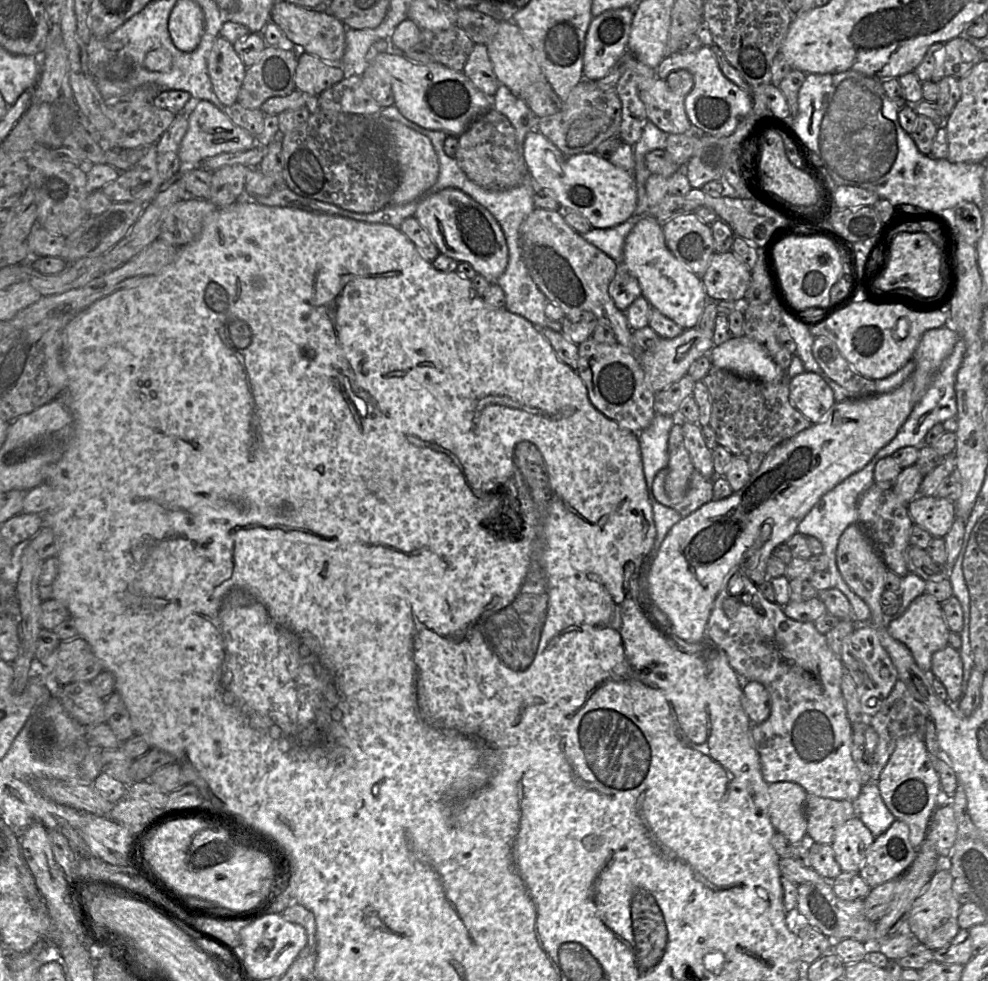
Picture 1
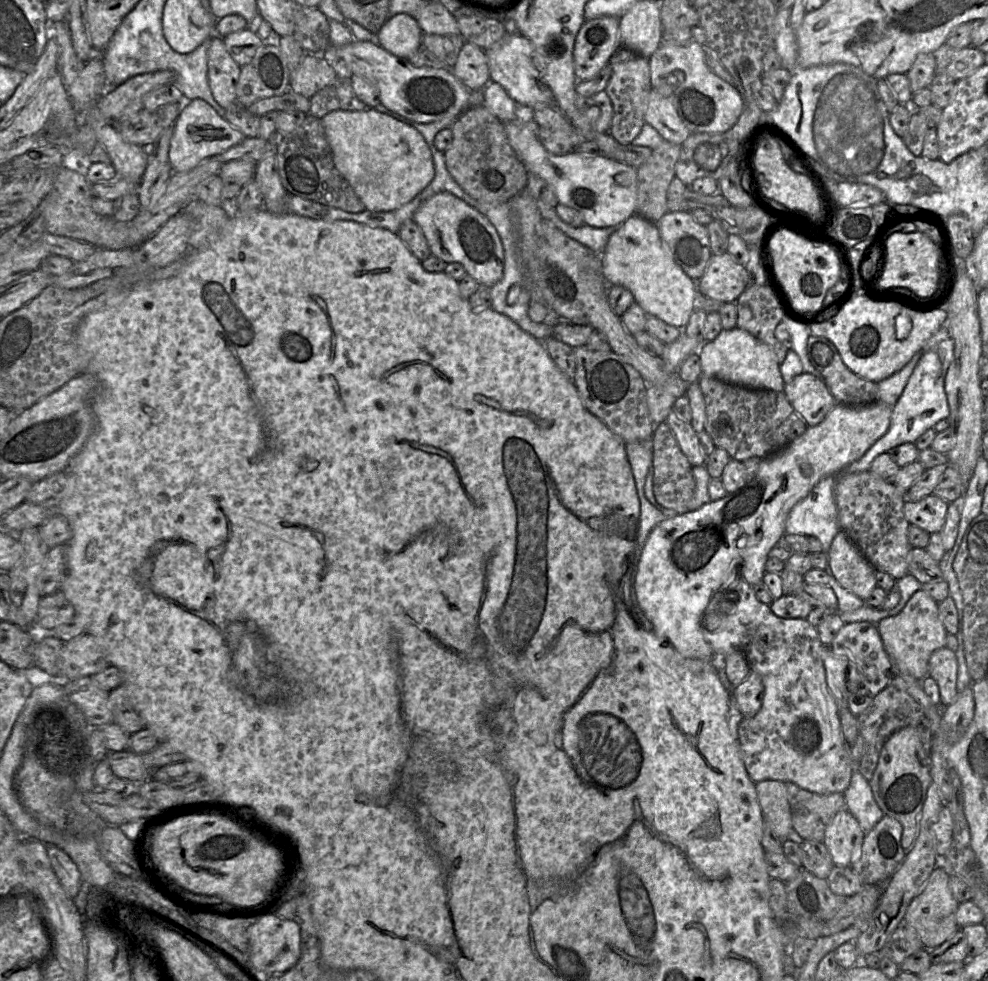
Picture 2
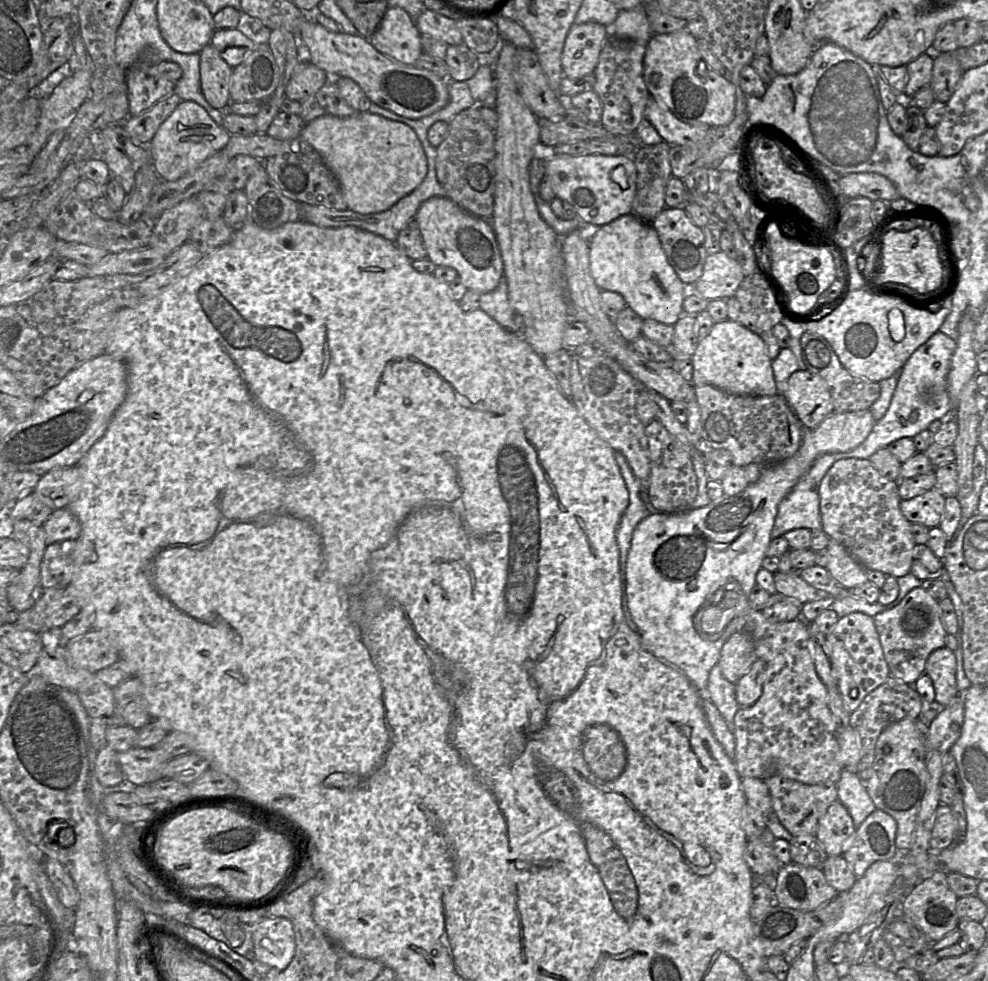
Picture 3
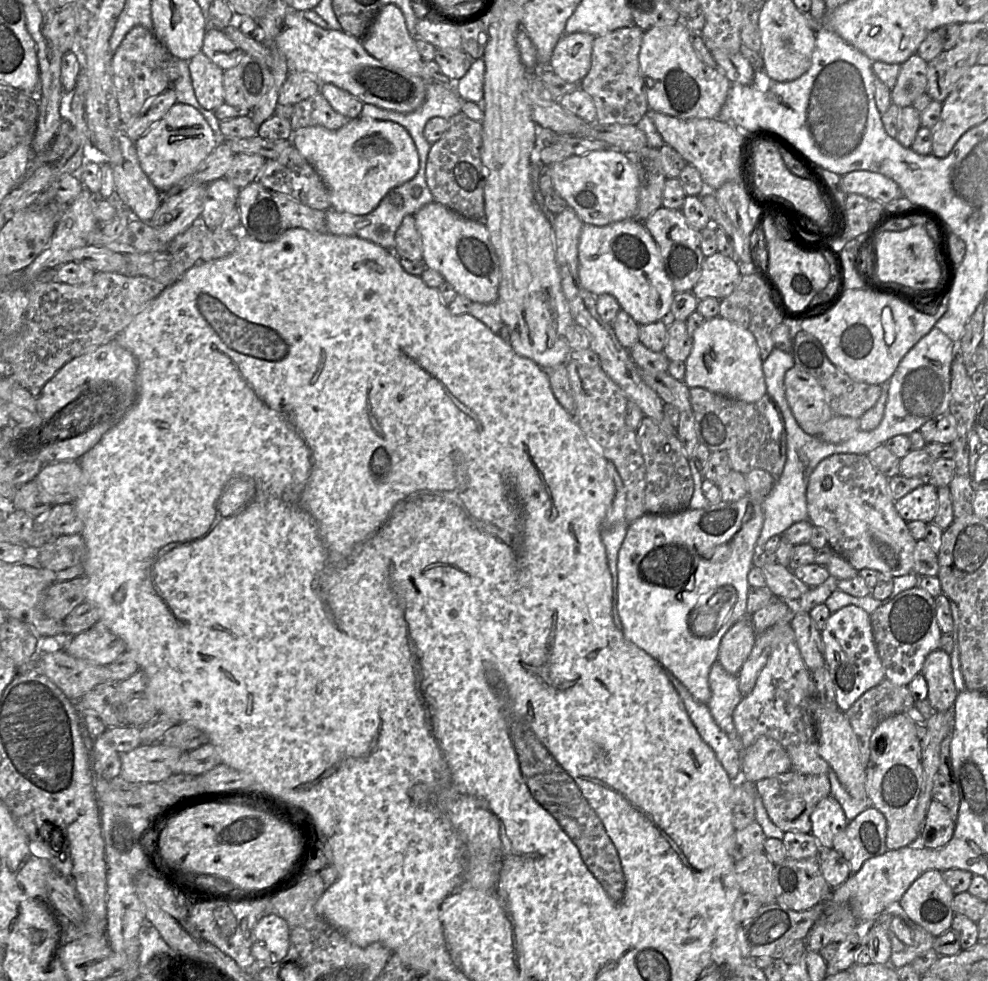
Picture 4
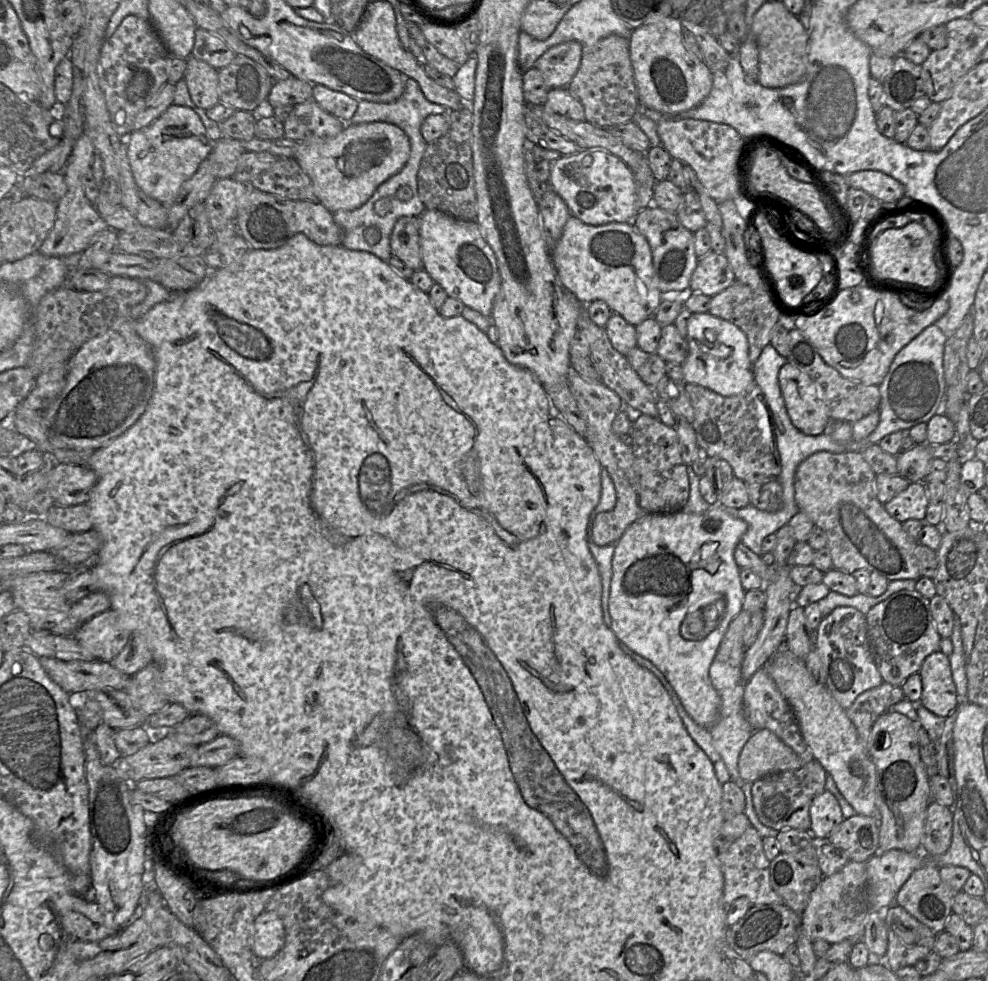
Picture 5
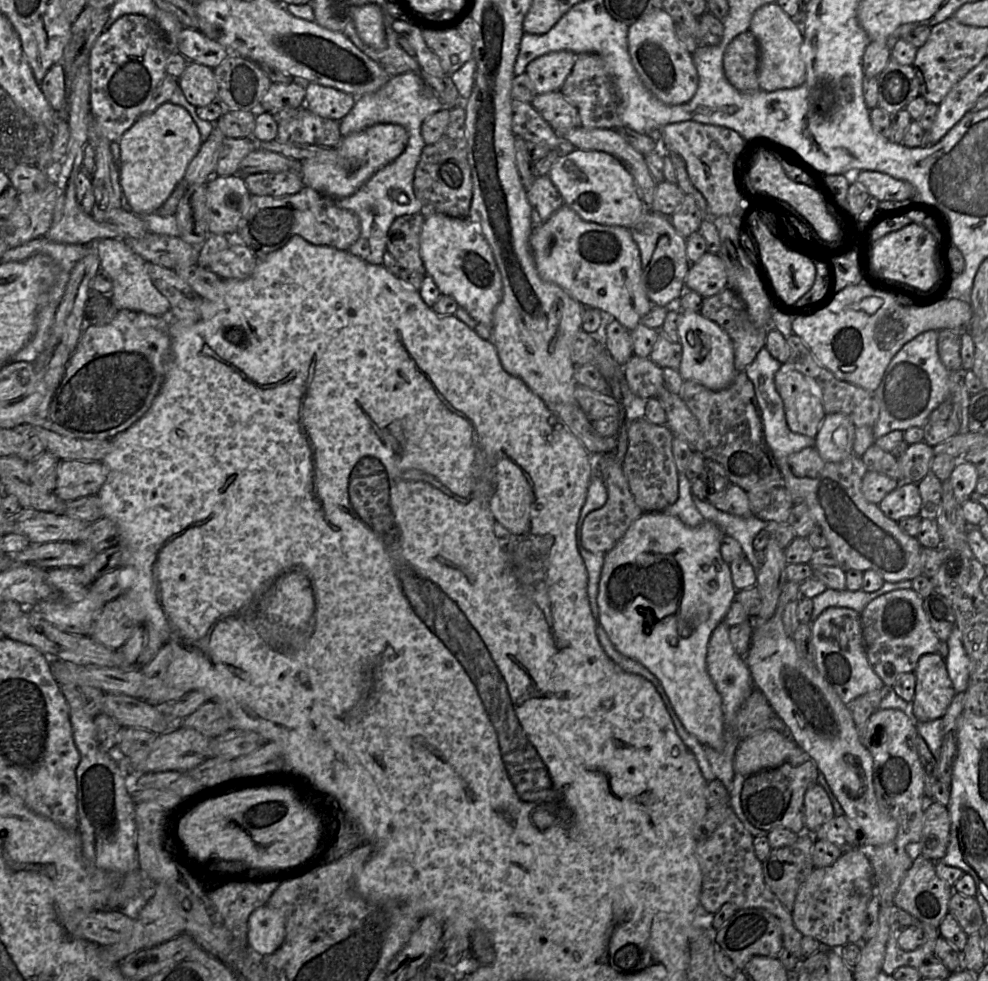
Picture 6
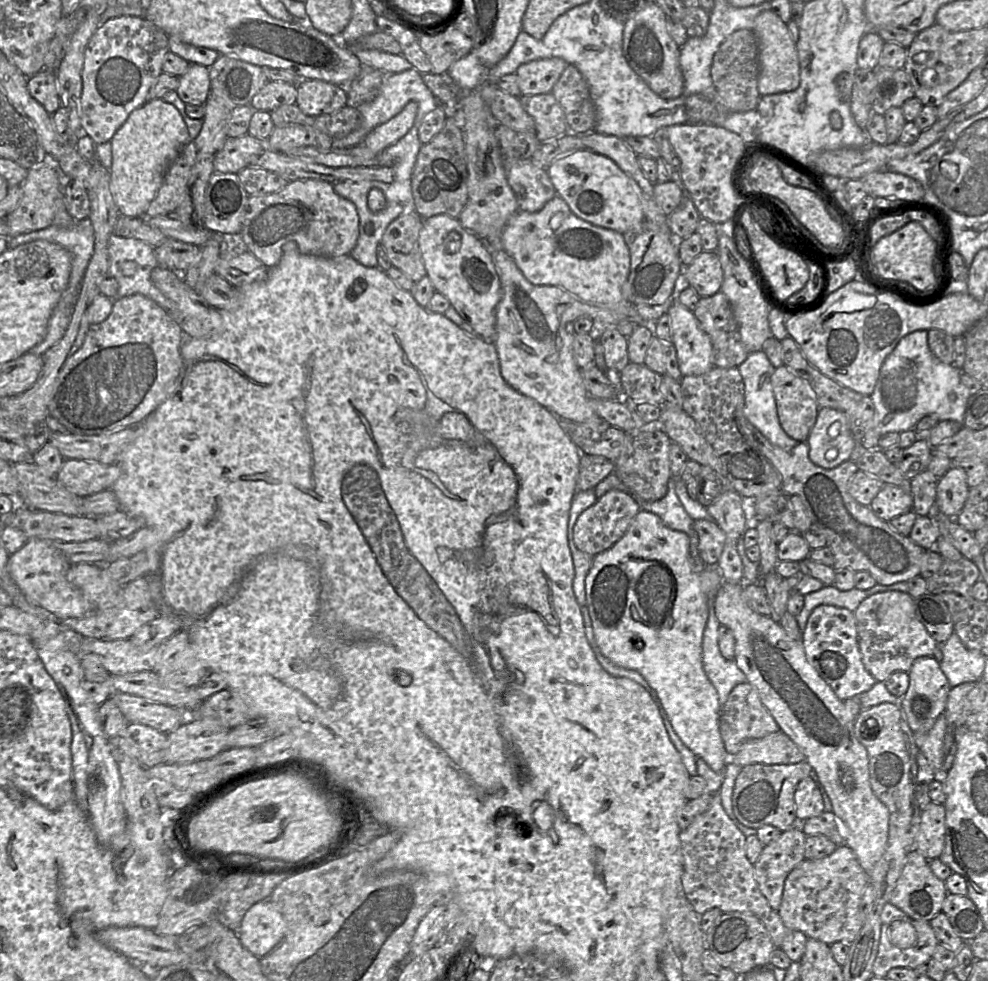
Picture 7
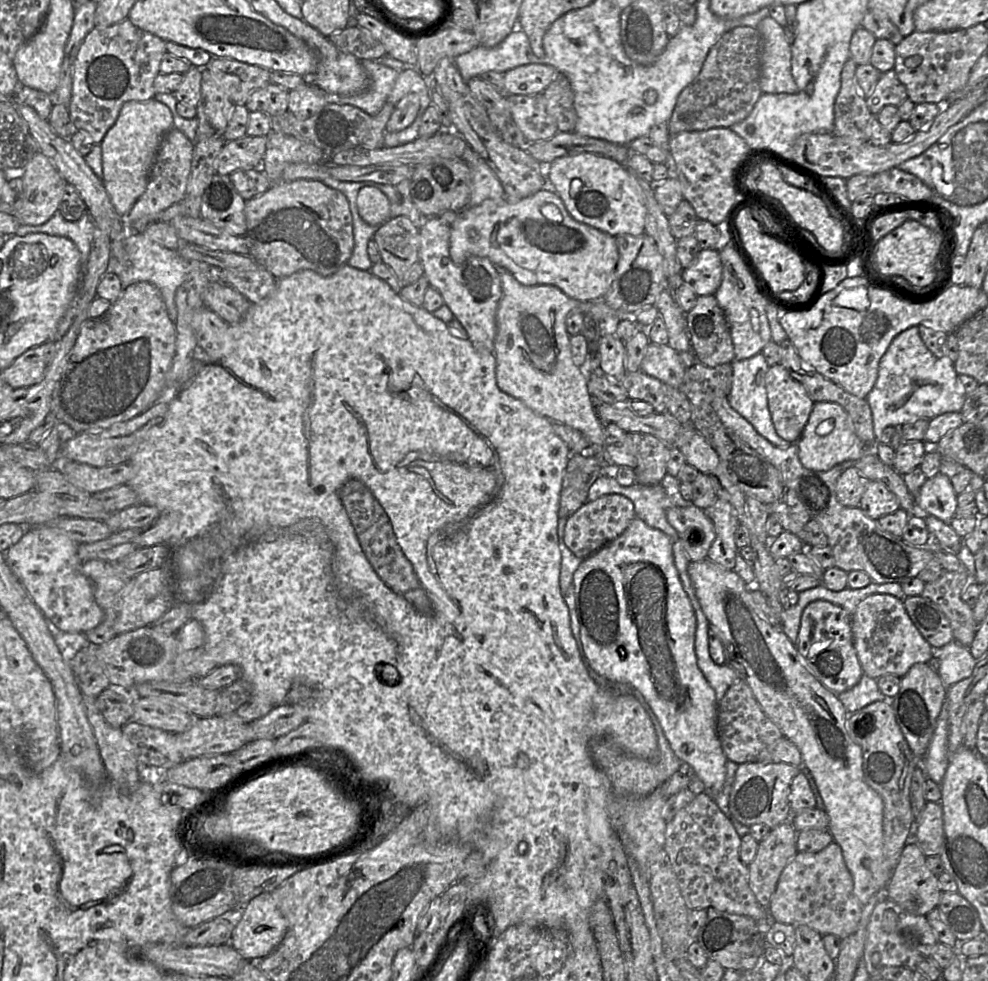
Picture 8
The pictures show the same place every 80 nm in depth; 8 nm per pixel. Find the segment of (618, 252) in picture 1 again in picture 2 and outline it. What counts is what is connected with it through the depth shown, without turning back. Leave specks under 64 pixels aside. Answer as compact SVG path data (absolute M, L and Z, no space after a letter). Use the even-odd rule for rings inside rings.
M540 197L535 200L542 219L551 221L557 228L564 232L568 237L578 241L597 253L602 253L605 249L611 234L617 227L597 228L585 224L574 227L565 223L557 215L554 208L546 205Z

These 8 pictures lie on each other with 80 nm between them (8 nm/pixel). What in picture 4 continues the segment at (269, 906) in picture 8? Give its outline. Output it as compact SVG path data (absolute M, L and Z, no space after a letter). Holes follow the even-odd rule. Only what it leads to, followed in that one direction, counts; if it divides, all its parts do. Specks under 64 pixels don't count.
M264 915L253 928L252 955L261 965L280 962L289 949L289 927L278 915Z

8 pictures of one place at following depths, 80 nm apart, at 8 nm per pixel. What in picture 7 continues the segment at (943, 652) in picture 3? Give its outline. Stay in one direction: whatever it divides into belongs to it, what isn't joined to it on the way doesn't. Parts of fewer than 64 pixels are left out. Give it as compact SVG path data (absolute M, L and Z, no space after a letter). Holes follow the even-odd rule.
M933 656L917 658L910 671L909 687L905 695L900 699L899 706L913 733L926 734L934 726L937 718L945 712L948 693L951 689L949 681L940 663Z

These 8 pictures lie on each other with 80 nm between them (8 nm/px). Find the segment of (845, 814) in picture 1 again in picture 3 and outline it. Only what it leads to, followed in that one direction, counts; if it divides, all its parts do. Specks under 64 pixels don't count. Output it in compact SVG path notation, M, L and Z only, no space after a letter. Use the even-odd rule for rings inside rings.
M781 775L772 776L764 781L769 789L773 814L793 836L816 836L819 819L827 812L829 806L838 800L834 783L808 785Z

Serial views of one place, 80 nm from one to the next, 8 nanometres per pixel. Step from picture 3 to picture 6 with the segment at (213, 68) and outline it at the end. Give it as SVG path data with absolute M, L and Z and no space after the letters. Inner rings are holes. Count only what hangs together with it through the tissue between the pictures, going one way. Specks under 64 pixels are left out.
M189 61L178 79L186 99L195 107L207 106L217 101L216 81L213 69Z

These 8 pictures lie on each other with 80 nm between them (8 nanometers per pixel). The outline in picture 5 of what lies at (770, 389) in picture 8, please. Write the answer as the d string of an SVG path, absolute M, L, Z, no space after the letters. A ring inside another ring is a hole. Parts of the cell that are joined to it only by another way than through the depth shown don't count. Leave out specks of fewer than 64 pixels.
M791 362L781 367L778 379L792 424L805 435L824 434L831 418L816 383Z

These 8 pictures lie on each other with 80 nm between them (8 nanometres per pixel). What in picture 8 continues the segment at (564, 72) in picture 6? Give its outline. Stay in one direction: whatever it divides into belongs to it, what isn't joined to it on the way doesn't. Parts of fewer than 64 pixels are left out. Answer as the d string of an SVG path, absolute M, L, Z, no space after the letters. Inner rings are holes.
M521 65L504 73L502 92L522 96L541 94L557 75L558 71L551 65Z

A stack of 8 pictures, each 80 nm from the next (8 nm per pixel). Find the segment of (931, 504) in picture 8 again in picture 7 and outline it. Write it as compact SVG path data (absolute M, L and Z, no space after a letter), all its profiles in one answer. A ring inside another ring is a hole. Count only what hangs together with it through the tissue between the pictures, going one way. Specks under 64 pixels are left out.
M957 466L952 467L938 480L936 510L956 518L964 508L969 490L966 471Z

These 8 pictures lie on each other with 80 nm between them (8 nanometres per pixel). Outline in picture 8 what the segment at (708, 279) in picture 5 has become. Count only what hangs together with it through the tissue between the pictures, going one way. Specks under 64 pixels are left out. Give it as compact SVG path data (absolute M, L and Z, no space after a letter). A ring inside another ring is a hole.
M716 248L700 250L692 264L682 270L682 281L688 283L697 296L714 295L721 280L722 263Z

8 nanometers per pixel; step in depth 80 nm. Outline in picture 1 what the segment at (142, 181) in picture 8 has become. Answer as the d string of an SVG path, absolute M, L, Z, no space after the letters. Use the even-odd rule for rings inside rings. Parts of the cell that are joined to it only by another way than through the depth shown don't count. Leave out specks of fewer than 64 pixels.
M194 101L188 121L188 129L178 151L182 170L199 166L204 159L224 152L249 150L257 143L255 136L235 125L224 112L209 101Z

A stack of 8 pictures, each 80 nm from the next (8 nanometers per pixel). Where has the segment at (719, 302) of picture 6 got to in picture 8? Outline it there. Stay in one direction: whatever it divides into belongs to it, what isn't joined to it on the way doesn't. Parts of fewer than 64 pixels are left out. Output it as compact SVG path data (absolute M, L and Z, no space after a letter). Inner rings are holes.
M714 295L697 296L694 307L686 313L686 329L696 361L716 367L735 360L729 326Z

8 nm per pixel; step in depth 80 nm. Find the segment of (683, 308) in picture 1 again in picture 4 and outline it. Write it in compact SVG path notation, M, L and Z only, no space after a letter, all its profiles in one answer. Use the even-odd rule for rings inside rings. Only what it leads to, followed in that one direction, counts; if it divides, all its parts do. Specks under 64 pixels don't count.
M631 218L605 226L584 224L579 245L579 279L595 296L610 294L639 325L661 321L670 311L675 291L657 243L643 222Z

